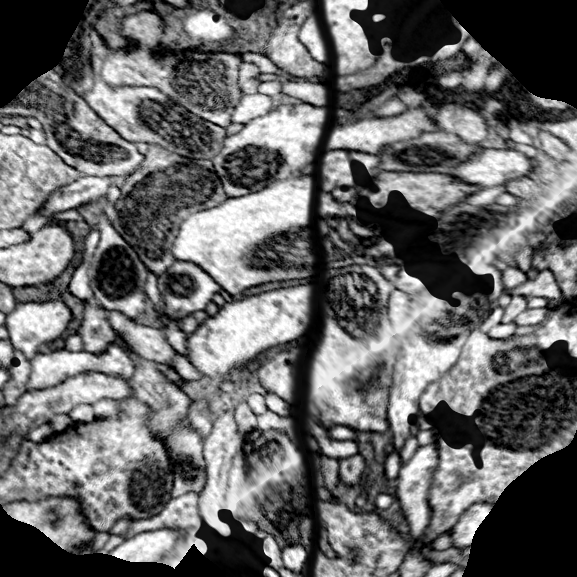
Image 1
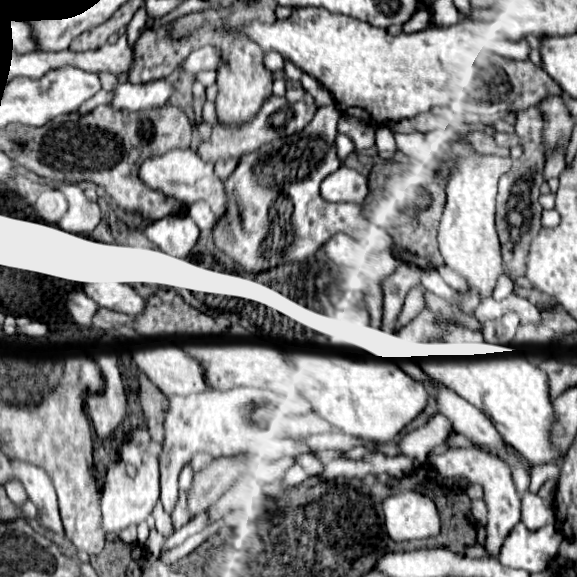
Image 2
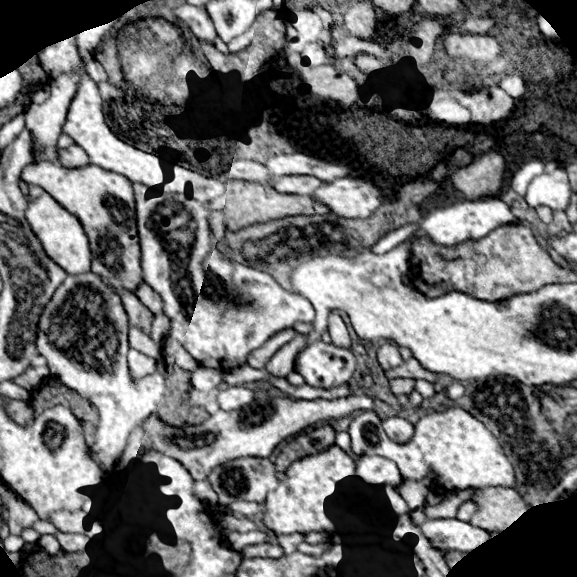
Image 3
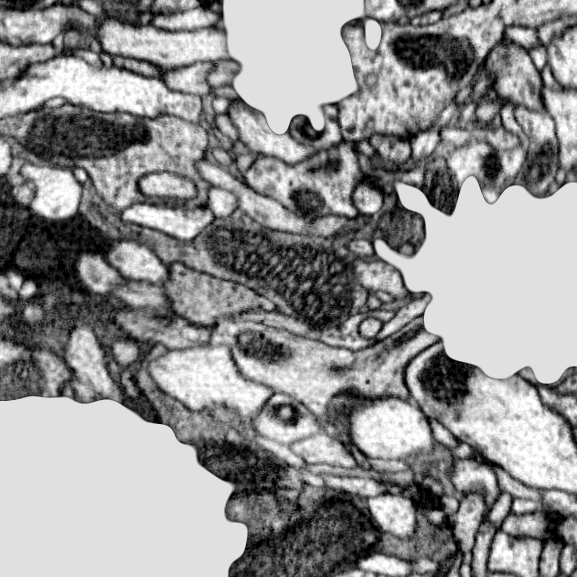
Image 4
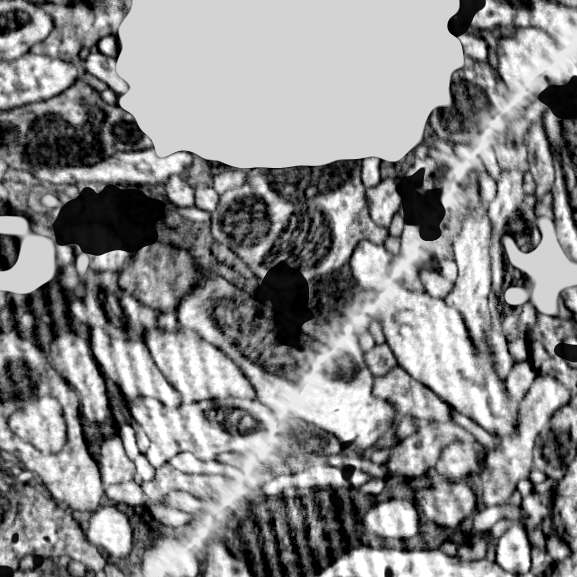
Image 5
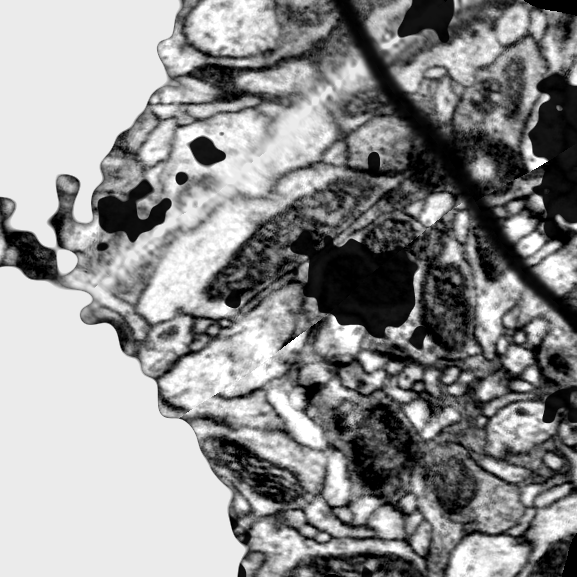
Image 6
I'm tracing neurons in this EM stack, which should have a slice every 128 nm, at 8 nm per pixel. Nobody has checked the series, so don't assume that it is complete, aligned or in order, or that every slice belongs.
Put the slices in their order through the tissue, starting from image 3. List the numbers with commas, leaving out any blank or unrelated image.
3, 4, 2, 5, 6, 1

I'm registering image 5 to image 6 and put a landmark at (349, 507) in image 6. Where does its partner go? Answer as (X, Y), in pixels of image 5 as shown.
(517, 188)

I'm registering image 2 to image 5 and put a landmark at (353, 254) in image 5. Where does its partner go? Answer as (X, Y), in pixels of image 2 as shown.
(326, 249)

